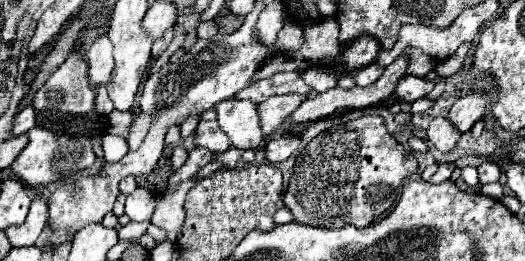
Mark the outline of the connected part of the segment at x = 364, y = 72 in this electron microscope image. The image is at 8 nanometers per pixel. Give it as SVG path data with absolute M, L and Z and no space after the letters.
M371 63L371 65L363 67L363 69L351 71L351 77L355 79L355 85L359 85L359 87L367 87L367 85L375 83L375 81L381 77L381 73L383 73L383 67L379 67L377 63Z

